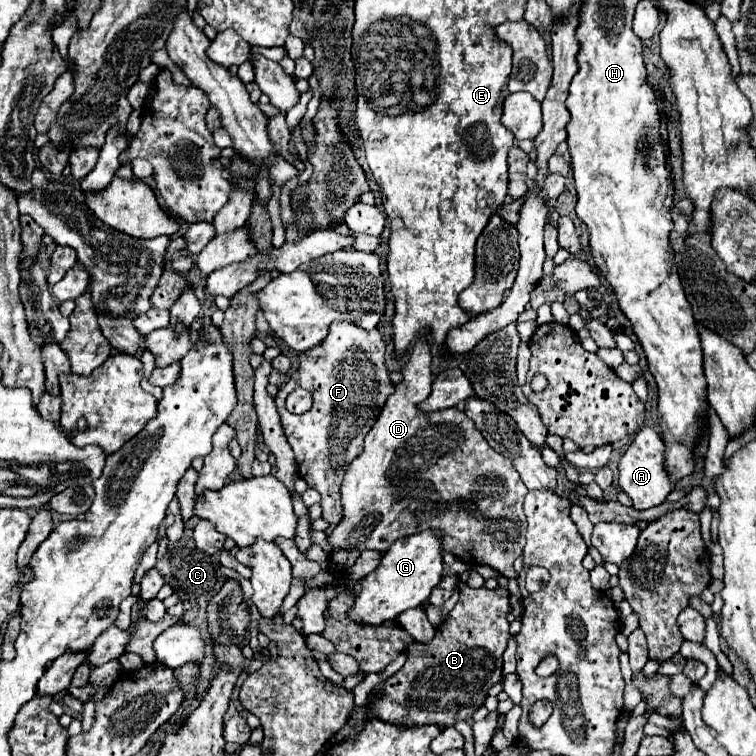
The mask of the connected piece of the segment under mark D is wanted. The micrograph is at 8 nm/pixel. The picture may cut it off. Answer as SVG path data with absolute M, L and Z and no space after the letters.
M419 340L415 346L413 346L413 352L411 352L411 358L407 360L405 368L403 368L403 382L399 382L395 386L395 392L393 396L389 396L389 400L385 402L385 408L381 410L377 422L373 424L373 428L369 430L369 434L365 436L365 450L361 456L357 456L349 470L345 472L345 480L341 484L341 506L343 506L343 520L331 530L329 534L329 544L333 546L333 550L377 550L377 552L385 552L397 538L403 538L403 536L411 536L415 532L423 532L423 530L441 530L443 532L443 546L447 552L451 552L453 556L457 556L461 562L469 564L469 566L491 566L493 570L497 570L501 576L507 576L507 578L517 578L515 570L513 570L513 562L515 558L521 556L523 552L523 546L525 546L525 530L527 530L527 520L525 520L525 514L523 514L523 498L527 494L527 486L521 482L517 470L513 468L513 464L503 458L499 452L495 452L483 438L483 434L473 426L473 420L467 418L463 412L459 410L441 410L441 412L421 412L419 410L419 402L423 402L429 392L431 392L431 350L429 350L429 344L425 340Z

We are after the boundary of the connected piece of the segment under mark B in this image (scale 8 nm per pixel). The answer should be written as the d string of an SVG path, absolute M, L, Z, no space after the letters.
M461 584L461 598L459 598L459 602L455 604L455 608L447 614L447 620L445 620L445 622L441 624L441 628L437 630L437 636L435 636L429 644L411 642L411 644L407 646L407 650L405 650L407 662L403 664L403 668L401 668L397 674L393 674L391 678L387 678L387 682L385 682L385 692L383 692L383 694L369 694L365 706L353 708L351 714L349 714L349 720L347 720L345 726L329 740L329 744L337 744L337 742L343 742L343 740L349 740L349 742L355 740L357 734L365 728L365 724L367 724L367 720L369 720L371 716L373 716L373 718L379 718L379 720L383 720L383 722L387 722L387 724L393 724L393 726L397 726L397 728L401 728L401 726L423 726L423 724L453 726L457 720L471 720L471 716L475 714L475 710L477 710L479 706L483 706L485 698L489 696L489 688L491 688L493 684L501 682L501 678L503 678L503 660L501 660L501 656L503 656L503 652L505 652L505 648L507 648L507 640L509 640L509 636L511 636L511 634L509 634L509 622L507 622L507 618L505 618L507 612L509 612L509 594L507 594L505 588L487 590L487 588L469 588L467 584Z

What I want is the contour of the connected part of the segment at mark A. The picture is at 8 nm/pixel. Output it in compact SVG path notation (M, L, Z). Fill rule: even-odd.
M643 426L633 438L633 442L627 446L625 454L621 456L619 486L631 496L635 510L647 510L651 506L659 506L661 502L665 502L667 494L673 490L673 484L667 478L665 468L663 468L663 458L665 458L663 454L665 454L665 446L663 446L661 436L653 428Z

